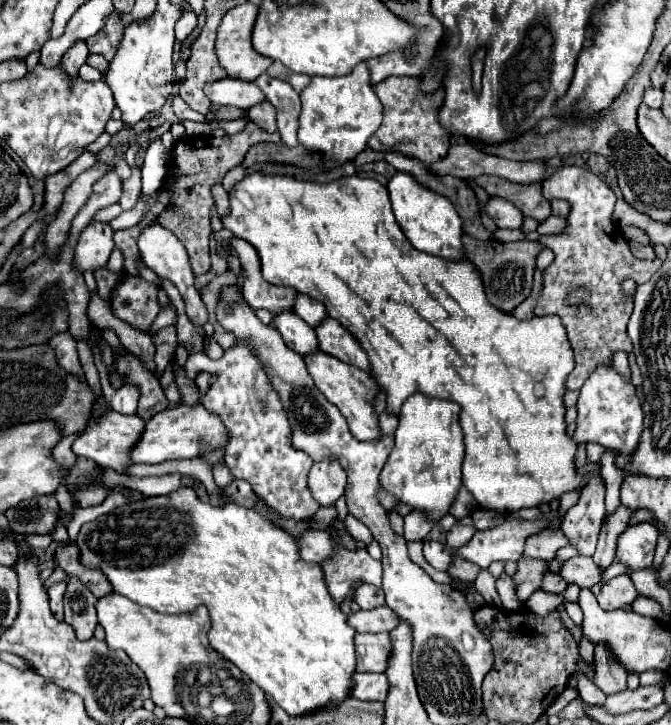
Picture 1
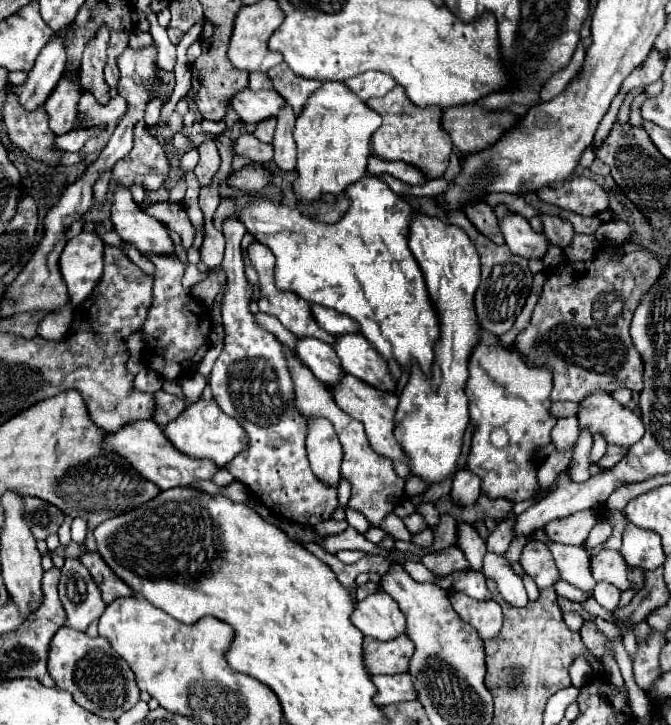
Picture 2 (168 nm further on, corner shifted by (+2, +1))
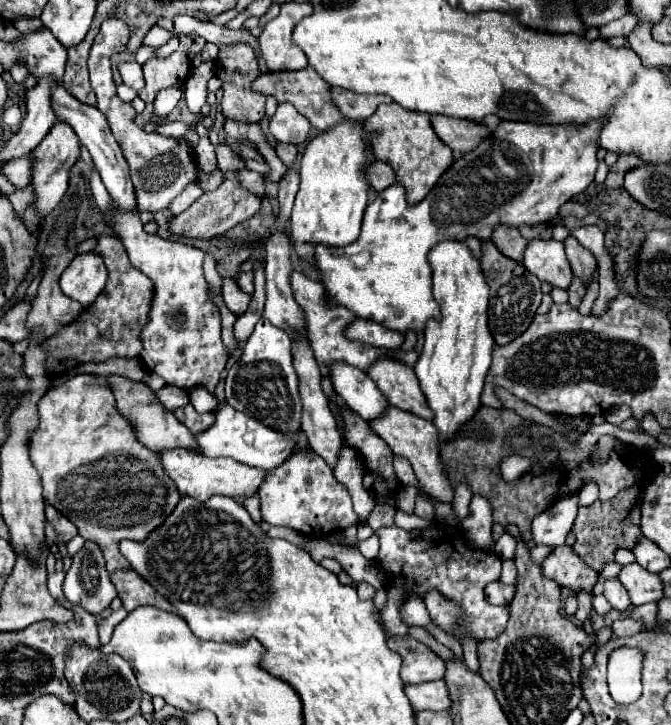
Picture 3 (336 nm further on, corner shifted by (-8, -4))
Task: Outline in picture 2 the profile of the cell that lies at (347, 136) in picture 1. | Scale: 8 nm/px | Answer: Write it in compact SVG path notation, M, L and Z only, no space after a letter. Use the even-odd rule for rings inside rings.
M323 82L323 86L309 98L309 102L305 104L303 112L297 118L295 124L295 144L297 144L297 180L293 182L293 194L297 196L297 204L301 206L301 214L309 216L309 218L319 218L321 222L337 222L339 218L345 216L345 212L349 210L349 198L345 194L347 186L355 184L357 180L361 180L367 174L367 158L371 156L369 150L369 140L371 134L381 126L381 116L377 112L373 112L371 108L367 108L365 102L361 102L353 92L349 92L349 88L343 82ZM325 194L333 194L335 206L329 206L321 196Z

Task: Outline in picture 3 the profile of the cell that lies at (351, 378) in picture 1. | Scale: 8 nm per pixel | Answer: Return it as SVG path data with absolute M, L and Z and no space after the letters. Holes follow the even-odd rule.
M387 407L387 411L379 417L375 417L373 421L369 421L371 429L389 445L389 449L395 455L401 455L405 459L409 459L419 483L423 485L423 491L429 493L431 497L439 499L439 501L453 501L453 489L447 481L447 477L443 477L443 465L439 465L439 447L437 447L437 431L433 427L431 421L421 419L409 411L397 409L397 407Z

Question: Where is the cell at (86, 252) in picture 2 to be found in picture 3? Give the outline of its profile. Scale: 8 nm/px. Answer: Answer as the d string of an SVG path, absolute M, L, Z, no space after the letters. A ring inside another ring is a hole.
M99 253L75 255L61 275L61 291L79 301L83 307L91 305L107 283L107 267Z

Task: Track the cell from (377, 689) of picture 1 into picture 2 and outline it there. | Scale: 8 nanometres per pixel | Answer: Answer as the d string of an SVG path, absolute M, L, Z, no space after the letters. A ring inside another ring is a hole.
M397 674L397 676L373 676L373 682L377 684L377 704L397 704L403 700L417 700L417 690L413 688L413 678L409 674Z

